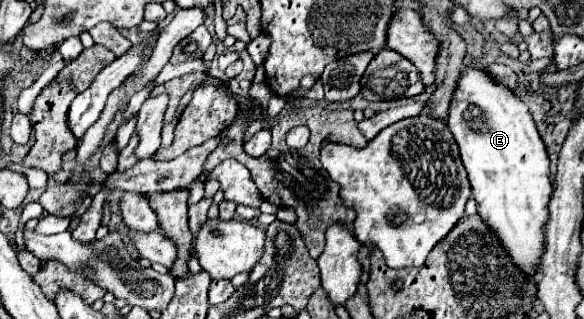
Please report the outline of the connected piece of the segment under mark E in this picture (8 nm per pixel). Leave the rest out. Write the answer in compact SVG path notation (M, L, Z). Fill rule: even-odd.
M465 67L459 85L453 93L449 107L447 125L459 145L463 165L469 175L471 191L477 201L477 213L491 233L505 245L507 255L513 259L515 267L529 279L539 271L543 247L545 247L545 223L549 221L549 199L553 195L553 185L549 179L549 155L545 143L533 123L527 105L513 95L509 87L497 85L483 67Z

